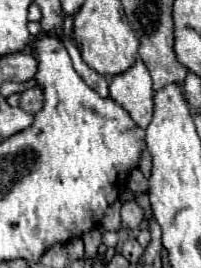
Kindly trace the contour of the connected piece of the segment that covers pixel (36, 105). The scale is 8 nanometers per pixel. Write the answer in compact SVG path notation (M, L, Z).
M30 88L30 90L22 92L20 108L28 114L36 114L42 108L42 90L40 88Z

